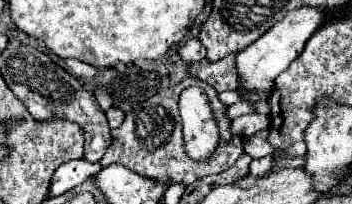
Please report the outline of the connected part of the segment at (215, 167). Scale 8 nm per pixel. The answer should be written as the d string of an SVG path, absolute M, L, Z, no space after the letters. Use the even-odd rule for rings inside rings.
M184 79L182 83L178 83L176 87L164 89L156 95L152 95L150 99L142 101L140 105L136 105L130 113L126 113L126 121L124 125L120 125L120 129L112 131L112 145L108 147L108 151L104 153L100 165L108 167L112 163L120 163L126 169L148 177L160 185L172 185L172 183L182 183L182 185L192 185L194 181L212 175L212 173L220 173L228 167L232 167L236 163L236 159L244 153L242 151L242 137L234 137L230 133L230 119L224 115L226 107L218 101L218 93L208 87L204 81L200 79ZM190 85L200 85L204 89L204 93L208 95L208 103L212 107L214 119L218 121L220 127L220 145L216 147L216 151L206 159L206 161L196 161L192 159L186 149L184 149L184 135L182 135L182 121L180 121L180 113L178 113L178 97L180 93L190 87ZM134 133L160 133L154 135L148 141L140 141L134 145Z

